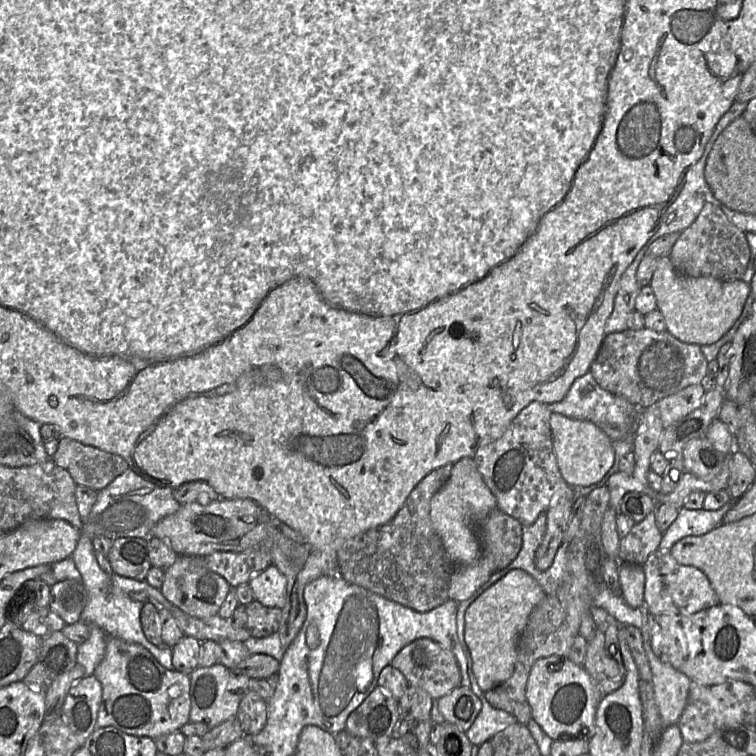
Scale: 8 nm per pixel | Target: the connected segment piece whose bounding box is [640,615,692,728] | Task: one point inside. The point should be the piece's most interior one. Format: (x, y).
(671, 687)

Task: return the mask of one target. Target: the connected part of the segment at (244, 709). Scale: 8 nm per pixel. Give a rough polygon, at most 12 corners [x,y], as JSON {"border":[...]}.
{"border":[[256,692],[240,701],[237,719],[245,736],[260,733],[268,702]]}

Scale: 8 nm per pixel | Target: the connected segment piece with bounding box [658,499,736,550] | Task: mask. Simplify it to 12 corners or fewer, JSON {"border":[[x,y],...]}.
{"border":[[735,499],[715,511],[680,508],[658,550],[701,536],[722,523]]}

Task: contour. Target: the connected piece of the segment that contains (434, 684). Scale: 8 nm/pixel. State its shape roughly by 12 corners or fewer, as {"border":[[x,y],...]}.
{"border":[[430,638],[391,664],[435,700],[462,685],[455,655]]}

